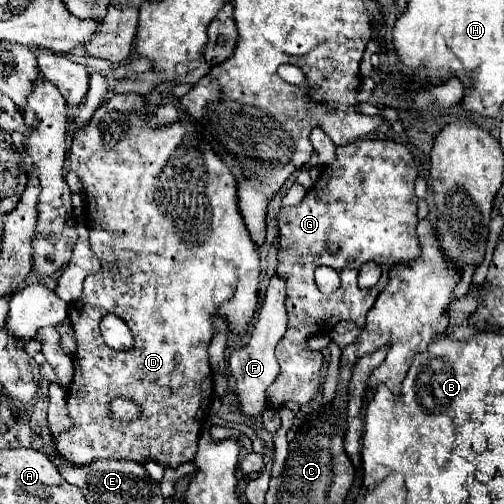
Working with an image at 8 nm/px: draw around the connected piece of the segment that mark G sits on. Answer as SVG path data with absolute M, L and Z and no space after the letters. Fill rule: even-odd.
M356 140L336 148L336 160L320 172L320 178L306 192L304 200L278 214L280 246L276 274L288 284L288 332L276 346L280 374L266 390L268 408L280 410L290 400L298 404L314 400L322 384L320 368L324 356L318 350L310 350L308 340L314 334L320 334L320 330L332 330L344 320L364 328L366 312L374 306L378 294L388 284L388 270L394 264L406 264L420 256L416 236L416 176L418 168L406 146L392 140ZM326 240L338 242L340 252L330 256L324 250ZM370 260L382 268L382 276L376 286L362 290L358 286L358 270ZM318 266L340 270L342 286L330 296L324 296L316 288L314 270Z

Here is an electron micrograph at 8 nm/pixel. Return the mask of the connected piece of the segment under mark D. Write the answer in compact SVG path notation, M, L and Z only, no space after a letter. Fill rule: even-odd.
M116 94L116 96L112 96L94 112L90 122L74 134L72 148L68 154L68 168L72 172L76 172L84 184L84 190L82 190L84 212L86 212L86 220L92 228L90 230L90 246L92 246L92 252L96 254L96 258L102 262L102 268L84 280L84 290L80 294L80 300L76 300L68 306L68 320L72 324L74 340L76 340L76 356L74 356L76 374L74 374L74 384L68 390L66 406L68 406L68 414L70 414L74 424L68 432L54 436L54 444L56 444L56 454L62 456L64 460L76 464L76 466L92 464L94 460L100 460L100 458L118 458L118 460L136 460L136 462L154 460L154 462L168 466L168 468L176 468L184 462L190 462L192 456L196 454L196 444L198 444L200 432L208 420L208 412L210 412L208 406L214 398L214 390L212 390L214 382L212 382L210 364L208 364L208 344L214 336L212 318L220 316L226 324L232 324L232 332L236 336L242 336L248 330L248 324L254 318L254 312L258 306L258 282L260 282L258 248L256 248L256 244L252 244L250 234L244 230L244 226L232 226L232 224L244 224L240 210L238 210L238 204L236 204L236 178L230 174L226 164L212 150L198 150L200 136L192 134L190 122L174 122L166 128L152 128L152 124L142 114L138 114L140 108L144 108L144 96L140 96L140 94ZM106 314L116 314L118 318L122 318L128 324L128 328L132 330L132 336L134 336L132 350L118 352L118 350L112 350L110 346L104 344L104 340L100 338L100 326L98 324L100 324L102 316L106 316ZM116 396L136 400L142 406L144 416L136 422L130 422L130 424L110 420L108 412L104 408Z

